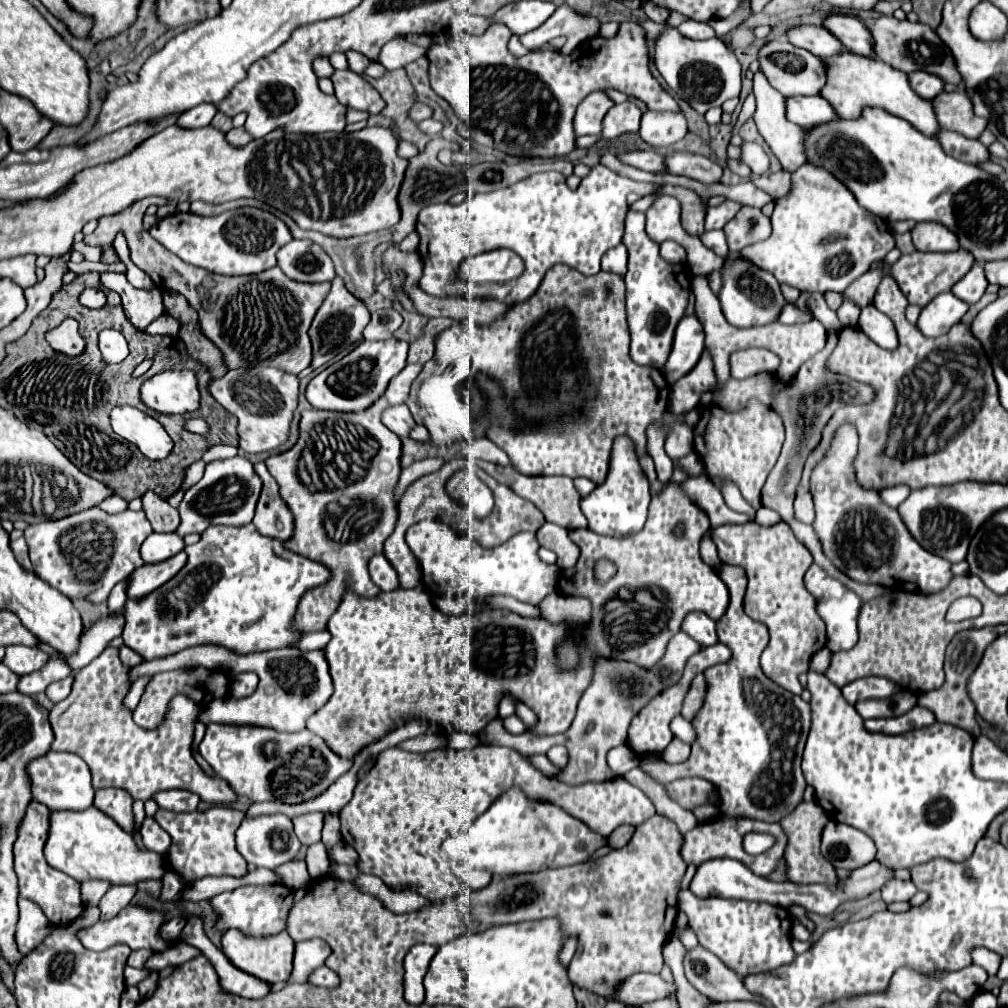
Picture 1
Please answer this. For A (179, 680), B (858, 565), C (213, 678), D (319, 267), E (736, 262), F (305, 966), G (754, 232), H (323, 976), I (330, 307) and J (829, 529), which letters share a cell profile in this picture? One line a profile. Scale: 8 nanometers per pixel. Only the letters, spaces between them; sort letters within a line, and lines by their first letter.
A C
B J
D
E
F
G
H
I

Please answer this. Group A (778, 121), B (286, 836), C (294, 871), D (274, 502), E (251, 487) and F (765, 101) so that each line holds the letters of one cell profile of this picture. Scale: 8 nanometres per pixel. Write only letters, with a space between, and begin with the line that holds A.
A F
B
C
D
E

